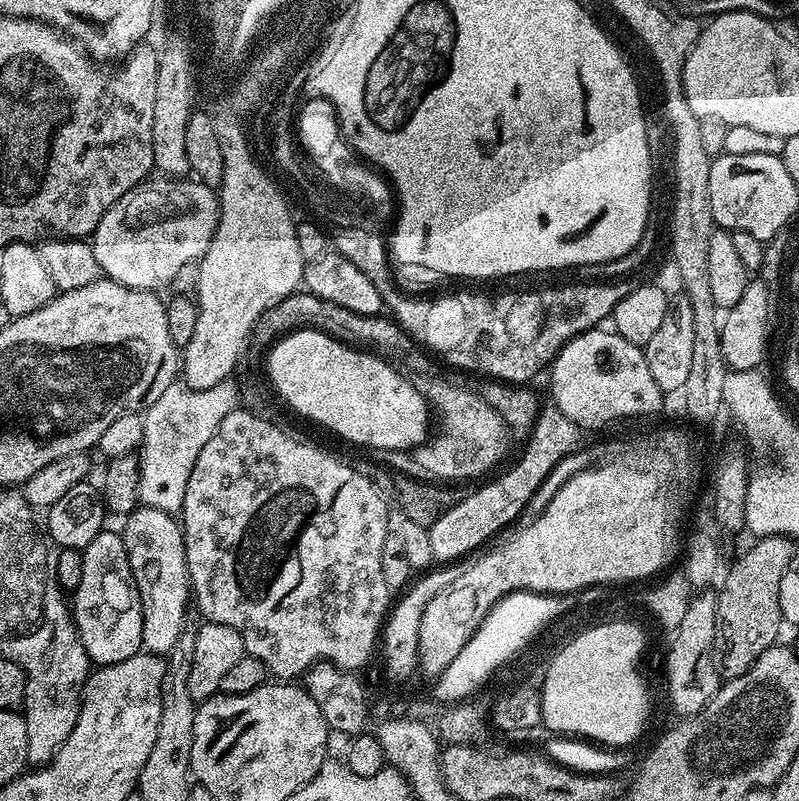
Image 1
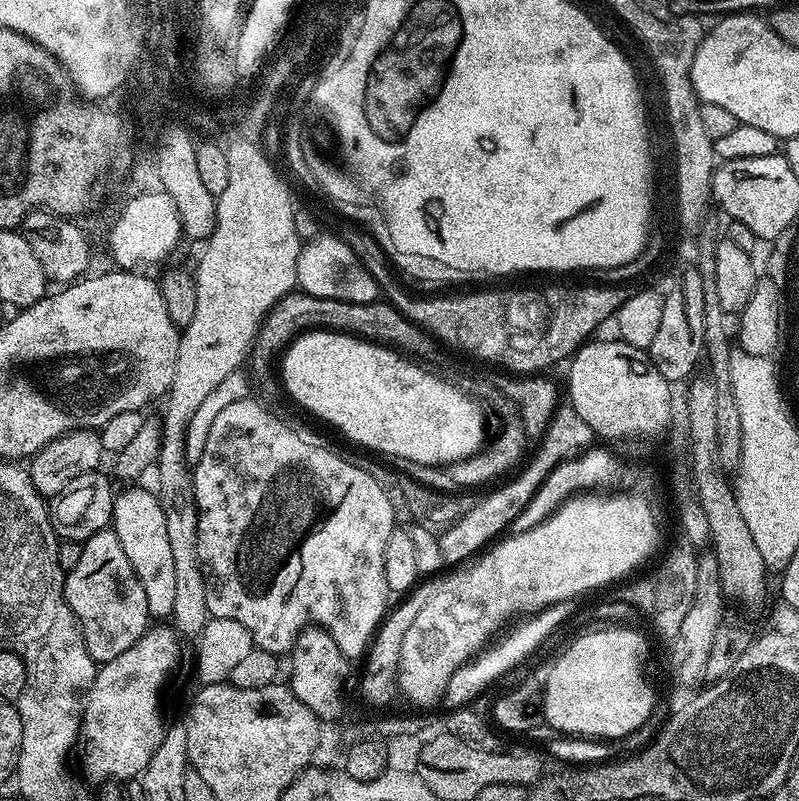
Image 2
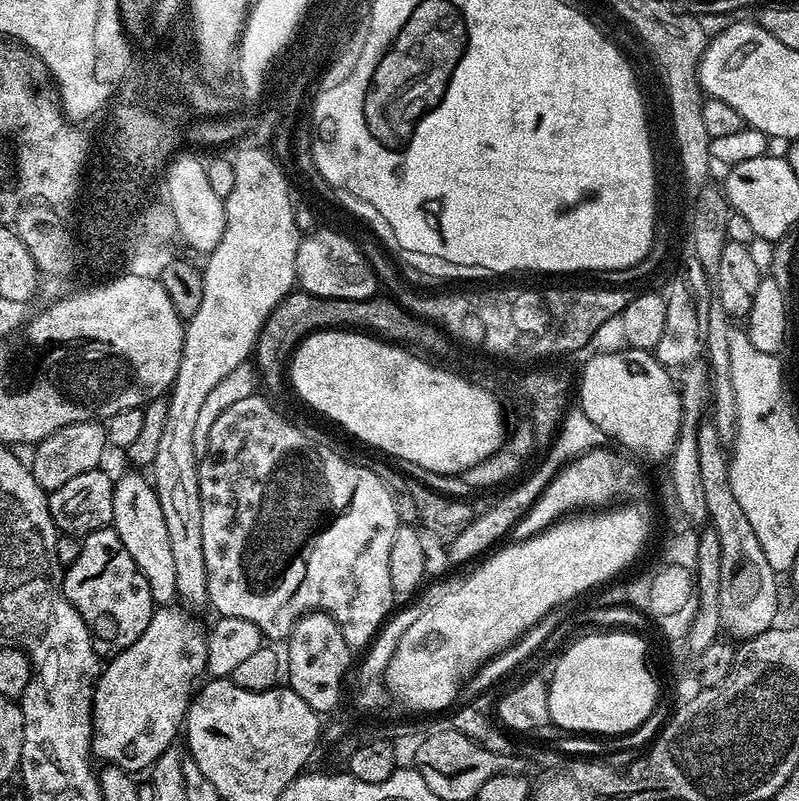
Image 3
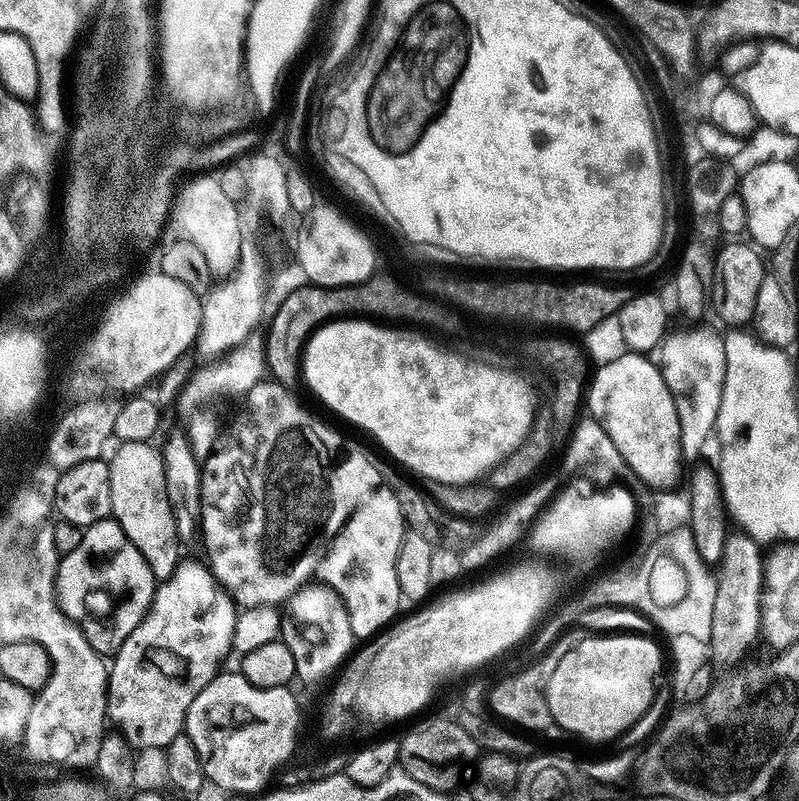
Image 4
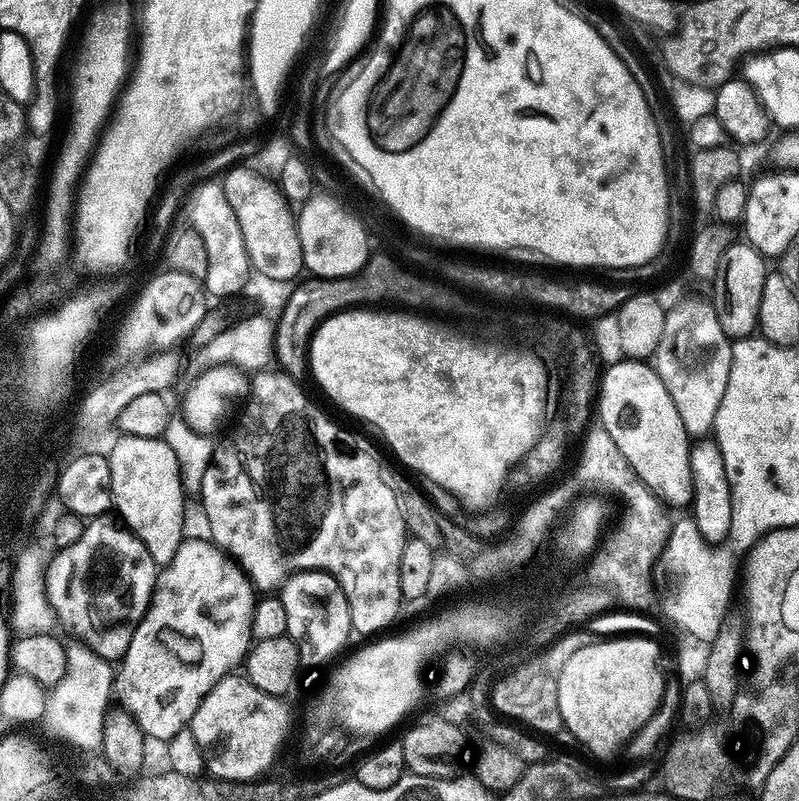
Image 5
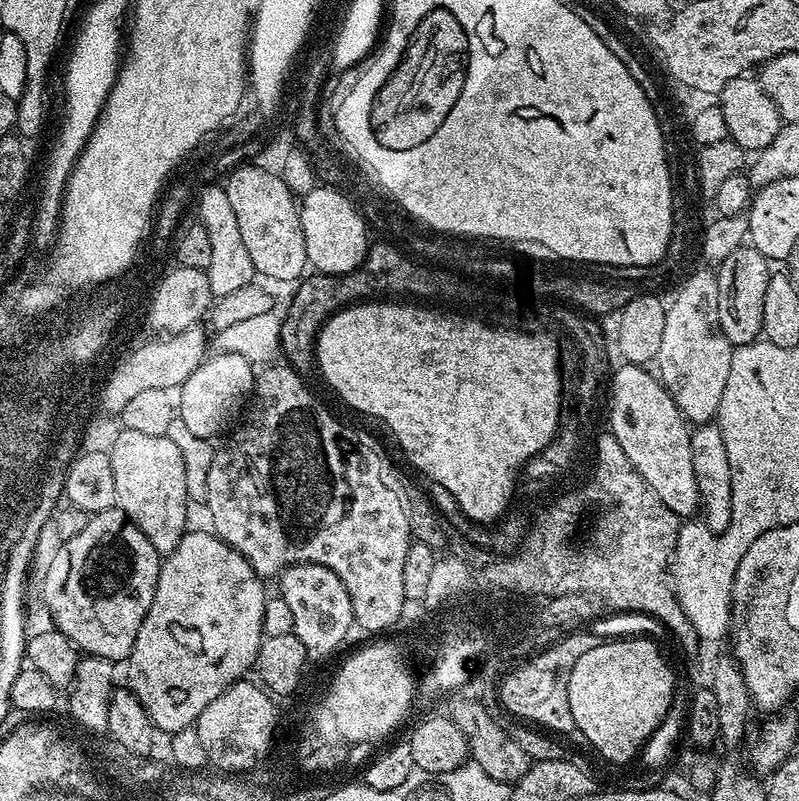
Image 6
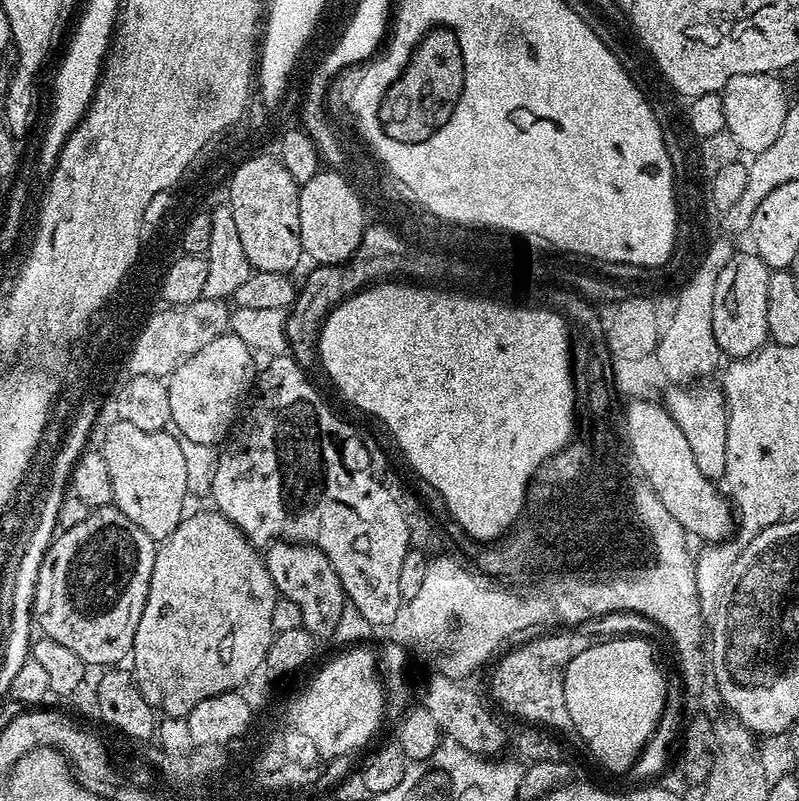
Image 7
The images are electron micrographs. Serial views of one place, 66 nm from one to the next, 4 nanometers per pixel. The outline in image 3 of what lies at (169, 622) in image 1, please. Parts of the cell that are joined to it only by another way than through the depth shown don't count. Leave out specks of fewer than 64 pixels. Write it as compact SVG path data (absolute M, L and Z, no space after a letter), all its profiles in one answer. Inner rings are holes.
M132 470L129 476L115 481L114 510L111 527L115 528L122 546L130 550L130 558L138 566L146 586L150 586L153 601L160 606L168 606L177 599L176 575L174 574L174 554L170 550L170 534L166 534L166 517L160 505L159 491L153 488L153 481L147 475L139 476L139 471Z

